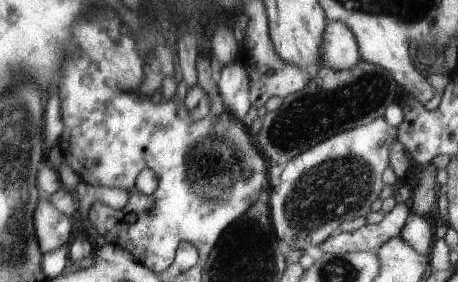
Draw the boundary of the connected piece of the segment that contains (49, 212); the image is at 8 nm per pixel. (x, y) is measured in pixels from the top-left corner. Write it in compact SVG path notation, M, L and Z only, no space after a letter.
M41 194L33 212L35 235L42 254L68 243L72 237L71 217L60 212L46 194Z

